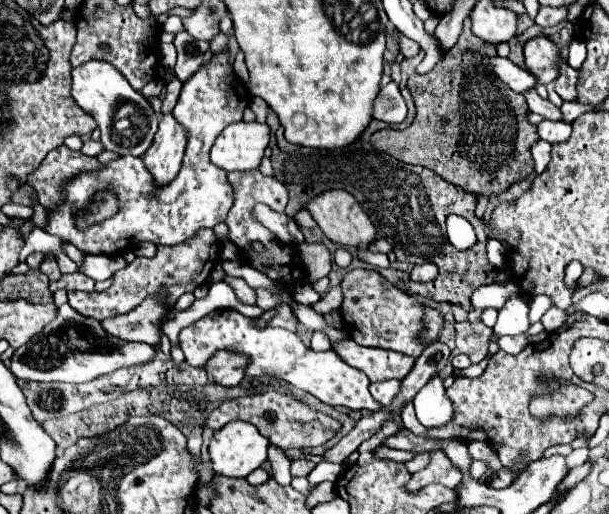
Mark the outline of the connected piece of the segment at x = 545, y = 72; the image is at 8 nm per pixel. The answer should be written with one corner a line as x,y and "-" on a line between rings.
548,37
530,39
524,45
524,59
526,69
536,75
538,83
552,83
558,77
558,59
560,49

